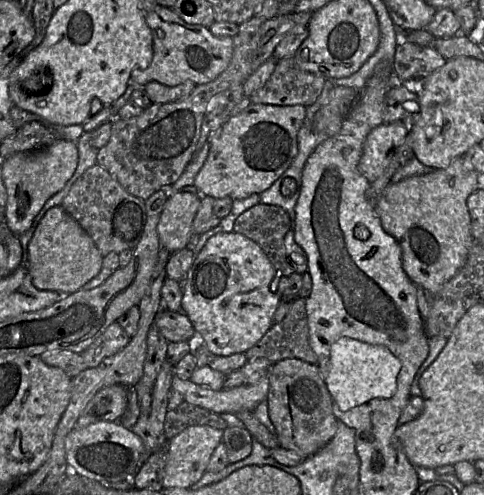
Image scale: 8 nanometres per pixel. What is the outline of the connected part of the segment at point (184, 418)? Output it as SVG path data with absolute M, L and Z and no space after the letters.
M183 401L175 409L169 409L167 411L164 433L166 438L170 440L187 427L195 425L208 425L220 430L228 427L221 414Z

